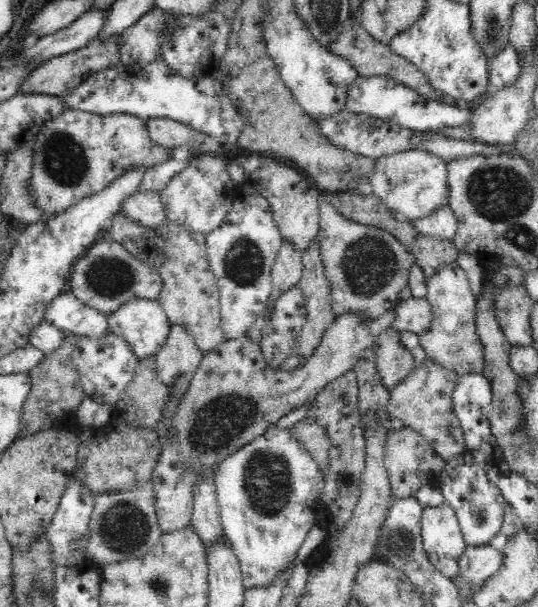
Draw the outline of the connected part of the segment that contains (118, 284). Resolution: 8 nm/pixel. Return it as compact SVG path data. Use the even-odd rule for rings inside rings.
M97 239L72 265L68 292L85 305L109 317L126 301L143 298L157 300L163 291L163 281L154 265L147 265L129 253L120 243Z

